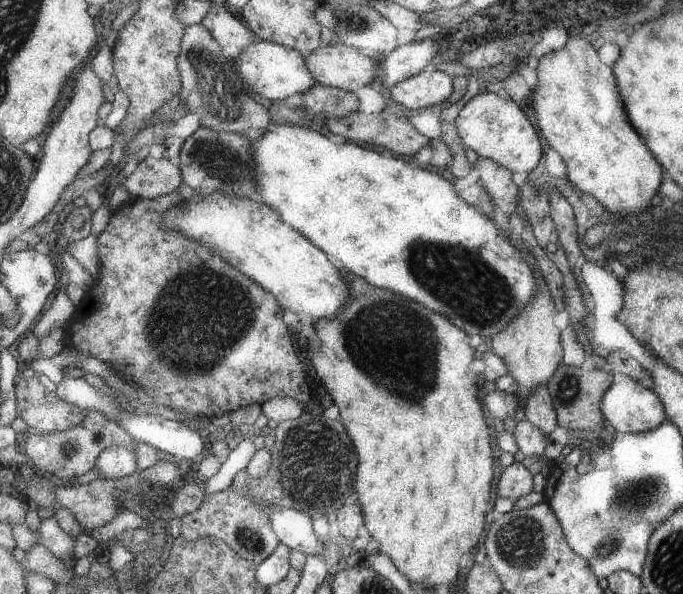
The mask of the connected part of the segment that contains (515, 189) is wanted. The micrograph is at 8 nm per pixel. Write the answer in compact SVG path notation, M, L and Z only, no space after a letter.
M480 157L473 168L478 170L479 182L491 195L496 207L508 216L515 215L519 208L515 200L520 196L520 187L513 182L513 171L485 157Z

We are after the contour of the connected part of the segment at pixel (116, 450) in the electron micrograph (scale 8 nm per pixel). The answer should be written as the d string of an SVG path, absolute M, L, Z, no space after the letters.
M109 447L96 462L100 477L104 479L121 479L137 472L138 457L136 451L129 447Z

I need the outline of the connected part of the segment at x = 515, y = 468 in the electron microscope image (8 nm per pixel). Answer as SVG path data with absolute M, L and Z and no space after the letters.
M514 461L503 469L501 480L498 480L499 496L507 497L514 502L531 492L533 492L533 474L522 463Z

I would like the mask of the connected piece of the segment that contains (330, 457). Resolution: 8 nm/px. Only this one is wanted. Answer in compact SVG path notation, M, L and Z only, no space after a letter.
M305 414L302 418L305 418L305 424L303 420L288 420L273 430L275 445L267 476L251 477L243 470L237 473L229 488L206 493L201 508L181 519L180 536L190 541L202 536L217 537L258 566L281 543L272 527L268 505L295 509L310 517L339 511L345 500L356 492L358 452L341 422L315 414Z

